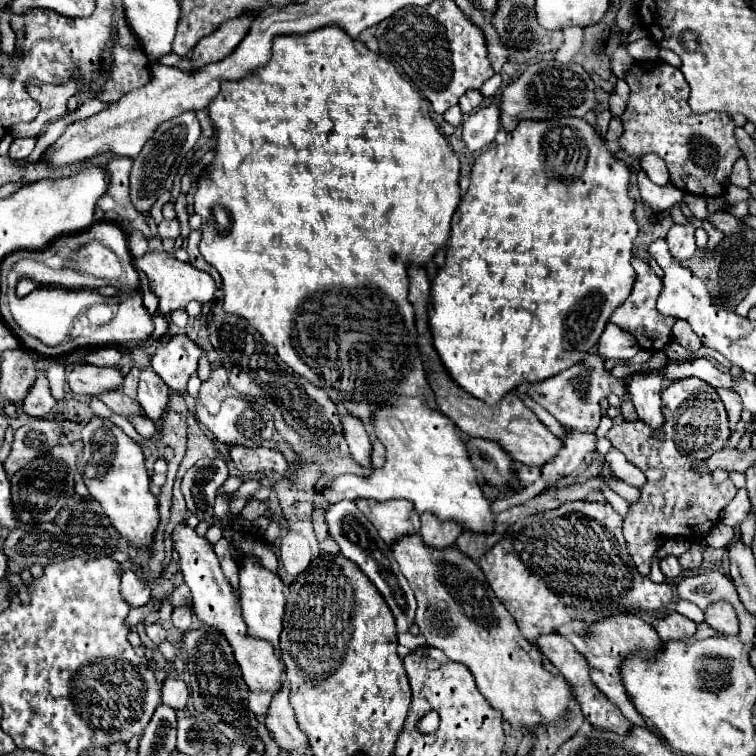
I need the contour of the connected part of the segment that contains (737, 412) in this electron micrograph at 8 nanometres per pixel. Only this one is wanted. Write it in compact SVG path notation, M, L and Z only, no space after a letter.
M717 389L721 401L725 403L725 409L729 413L729 425L731 425L731 431L735 431L735 425L737 421L741 419L741 397L735 393L735 391L729 391L729 389Z

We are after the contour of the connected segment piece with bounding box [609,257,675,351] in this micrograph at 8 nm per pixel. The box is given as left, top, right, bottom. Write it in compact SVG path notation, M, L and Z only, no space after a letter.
M633 257L633 259L631 259L631 265L633 265L633 269L635 269L635 273L637 273L633 291L631 291L631 295L627 297L627 301L625 301L621 307L617 307L617 309L613 311L613 315L611 315L609 321L615 323L617 327L621 327L623 331L631 333L631 335L637 339L637 343L639 343L641 349L645 349L645 351L665 349L665 345L671 341L671 329L673 329L673 325L675 325L675 319L673 319L673 317L665 317L665 315L661 315L661 313L655 309L655 301L657 301L659 291L661 291L661 279L659 279L657 273L649 267L649 263L643 261L643 259Z

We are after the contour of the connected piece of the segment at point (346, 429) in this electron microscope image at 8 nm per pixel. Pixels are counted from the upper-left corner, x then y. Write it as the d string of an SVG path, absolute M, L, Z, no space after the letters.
M343 413L341 415L341 433L343 433L355 461L359 465L363 465L367 471L371 471L371 441L369 441L369 433L367 433L363 421L351 413Z

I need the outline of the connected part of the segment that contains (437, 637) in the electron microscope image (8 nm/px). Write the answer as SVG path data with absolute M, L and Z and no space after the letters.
M405 535L405 539L397 539L391 545L393 557L399 563L401 573L407 577L415 599L417 599L417 615L415 623L421 629L421 635L427 639L427 645L441 649L451 661L463 663L475 677L477 689L491 703L491 707L503 713L503 719L511 723L513 729L535 729L537 723L557 721L565 715L569 699L573 699L571 685L561 675L549 675L541 667L541 653L535 645L531 645L519 631L515 619L505 609L505 605L493 595L483 571L475 561L463 555L455 545L433 551L433 547L425 547L419 535Z

